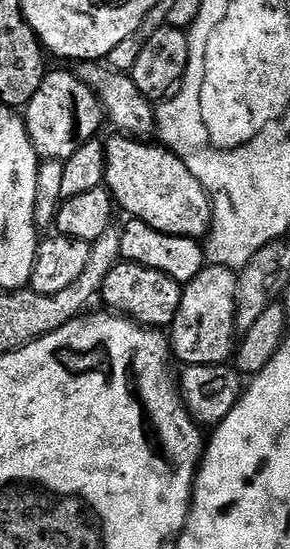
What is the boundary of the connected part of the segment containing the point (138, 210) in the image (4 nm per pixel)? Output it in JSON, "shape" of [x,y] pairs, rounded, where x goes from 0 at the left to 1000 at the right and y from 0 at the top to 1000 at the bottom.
{"shape":[[[410,242],[369,255],[366,315],[359,330],[386,352],[397,375],[431,384],[431,393],[483,399],[559,424],[624,428],[679,439],[714,430],[731,412],[731,364],[710,344],[641,308],[641,301],[562,264],[486,257]]]}

